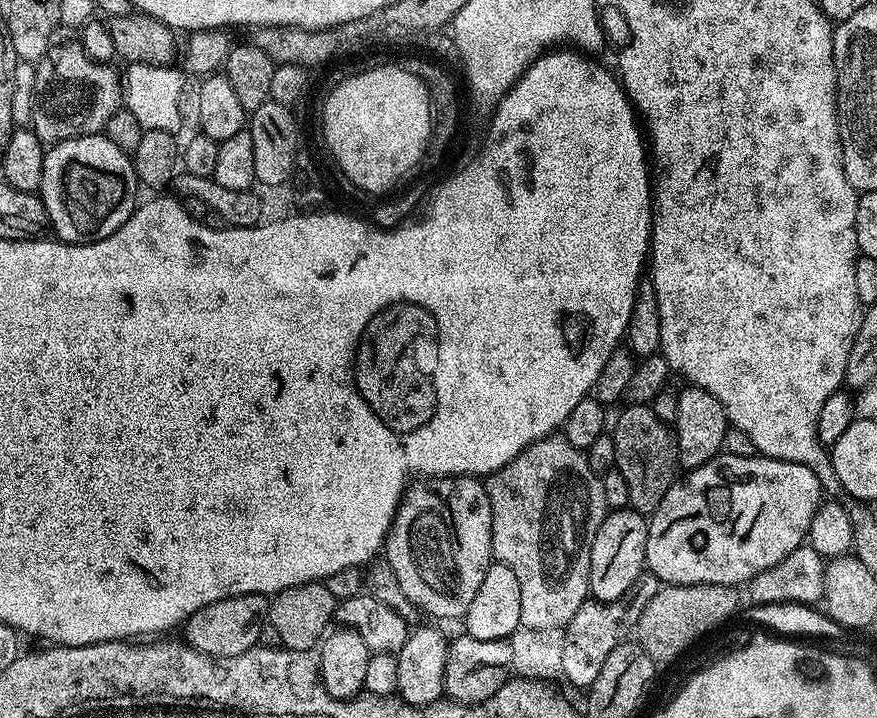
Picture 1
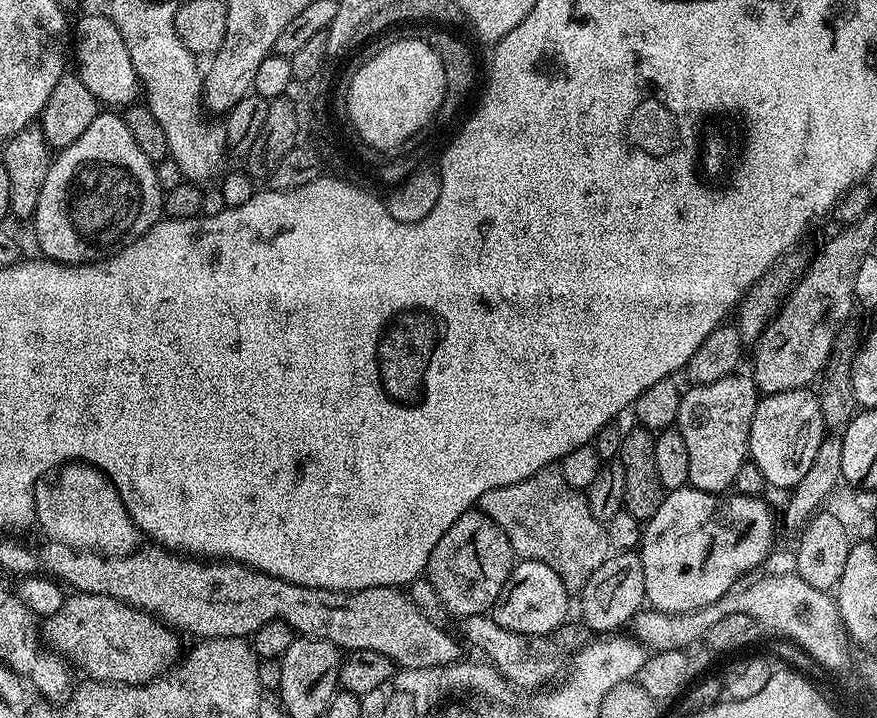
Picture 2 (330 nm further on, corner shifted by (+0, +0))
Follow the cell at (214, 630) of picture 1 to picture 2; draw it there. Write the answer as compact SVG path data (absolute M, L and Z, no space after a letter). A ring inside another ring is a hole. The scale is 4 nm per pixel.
M76 592L65 598L62 610L47 617L46 634L52 638L51 645L71 661L77 660L89 672L87 675L91 679L114 684L142 684L152 680L177 659L176 651L180 648L179 642L176 641L177 633L169 628L165 621L157 620L149 612L123 604L121 600L93 592Z

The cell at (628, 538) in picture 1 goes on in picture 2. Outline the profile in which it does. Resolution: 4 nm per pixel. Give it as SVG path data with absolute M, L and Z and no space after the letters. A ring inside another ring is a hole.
M613 551L604 559L602 566L590 574L590 582L578 593L580 616L592 634L612 634L627 620L635 621L641 609L645 607L644 571L639 555L635 551Z

